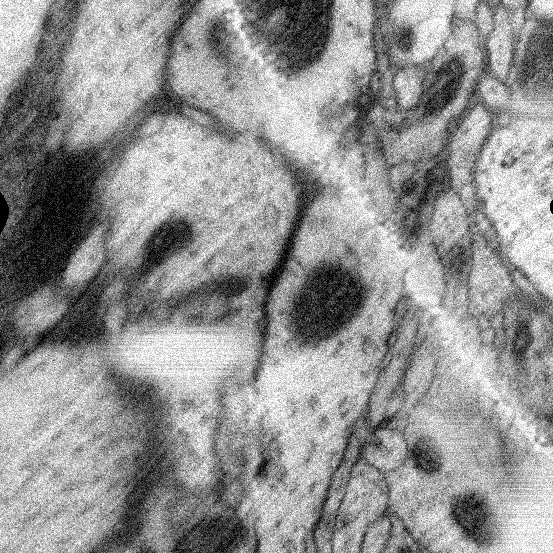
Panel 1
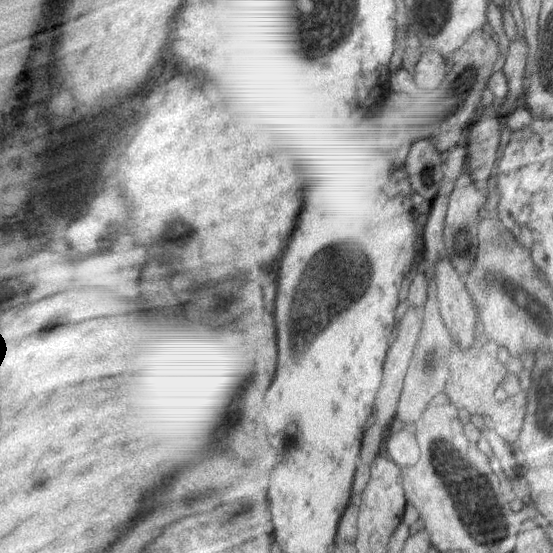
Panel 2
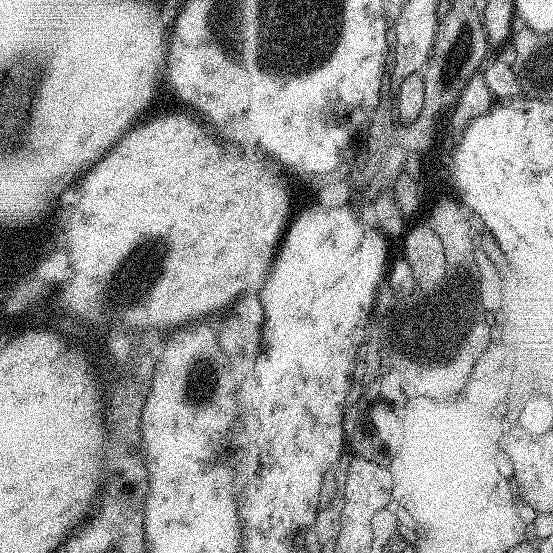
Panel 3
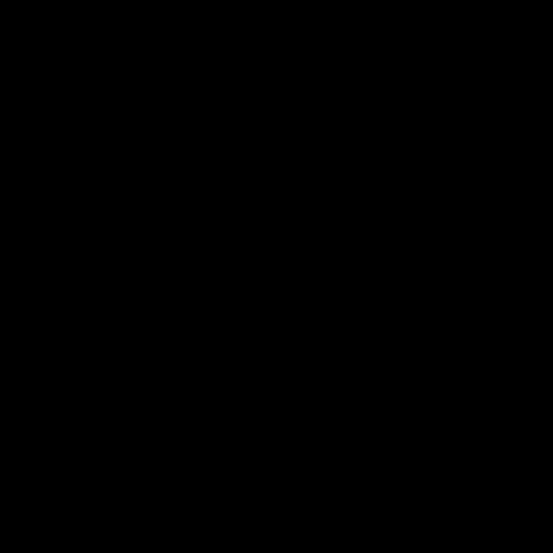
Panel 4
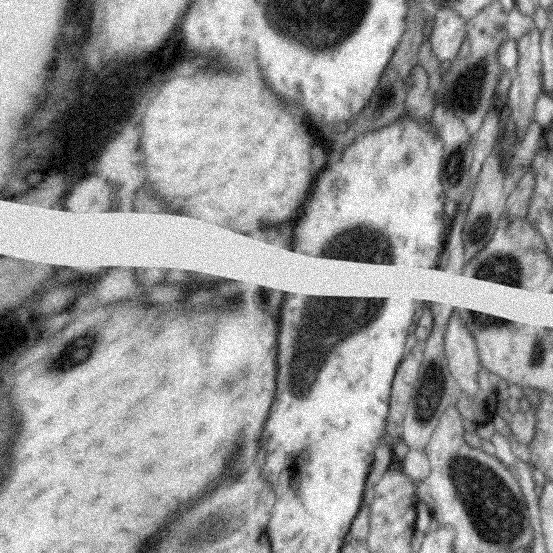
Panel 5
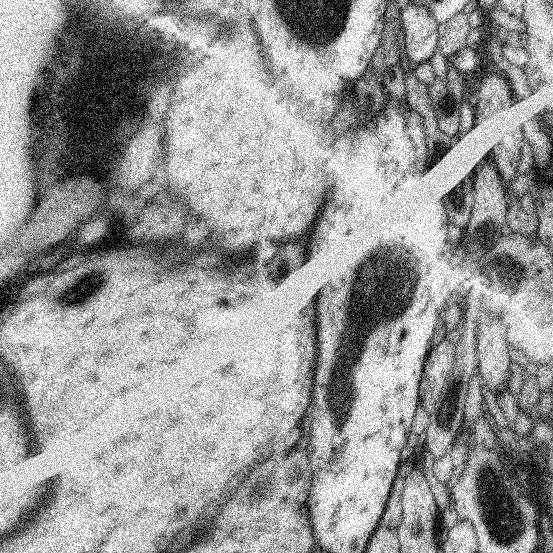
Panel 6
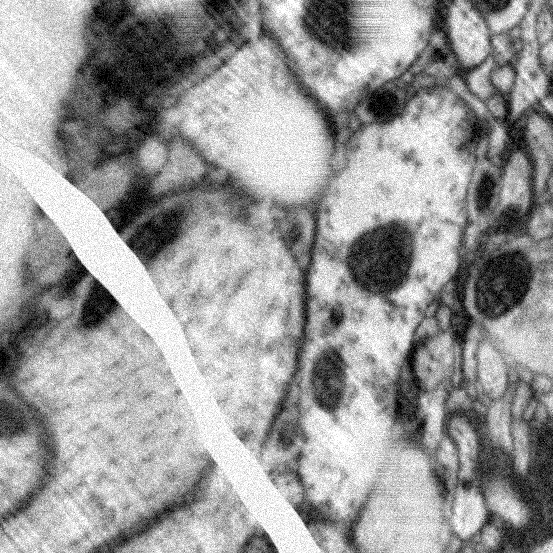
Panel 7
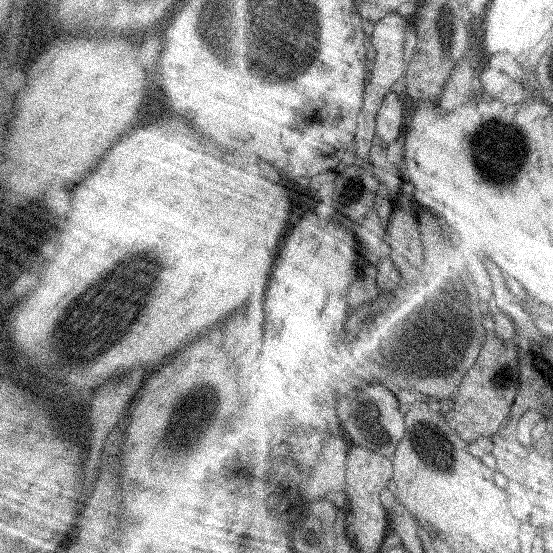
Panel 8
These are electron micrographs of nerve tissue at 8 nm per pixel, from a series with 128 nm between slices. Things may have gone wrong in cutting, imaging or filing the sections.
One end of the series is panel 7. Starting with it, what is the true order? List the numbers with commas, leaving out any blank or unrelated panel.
7, 6, 5, 2, 1, 3, 8

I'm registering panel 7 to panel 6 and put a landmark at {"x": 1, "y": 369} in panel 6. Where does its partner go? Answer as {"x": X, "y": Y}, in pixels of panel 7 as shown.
{"x": 8, "y": 406}

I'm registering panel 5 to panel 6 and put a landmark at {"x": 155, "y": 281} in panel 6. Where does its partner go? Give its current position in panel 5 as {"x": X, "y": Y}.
{"x": 158, "y": 301}

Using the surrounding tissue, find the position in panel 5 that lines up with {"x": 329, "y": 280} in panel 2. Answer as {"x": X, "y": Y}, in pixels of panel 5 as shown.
{"x": 334, "y": 303}

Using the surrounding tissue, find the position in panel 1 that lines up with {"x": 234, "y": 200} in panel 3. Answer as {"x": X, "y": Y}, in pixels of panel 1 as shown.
{"x": 242, "y": 197}

